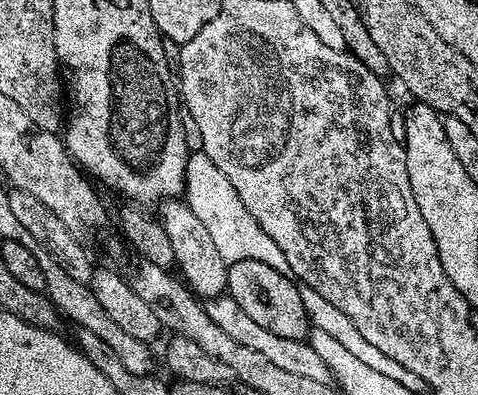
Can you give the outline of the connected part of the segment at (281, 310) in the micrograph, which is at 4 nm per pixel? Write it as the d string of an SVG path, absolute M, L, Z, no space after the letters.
M234 262L228 266L227 295L242 306L242 310L258 326L279 334L282 338L302 340L307 337L310 321L302 306L302 298L296 289L297 281L292 276L283 276L274 270L274 266L266 266L266 262Z

